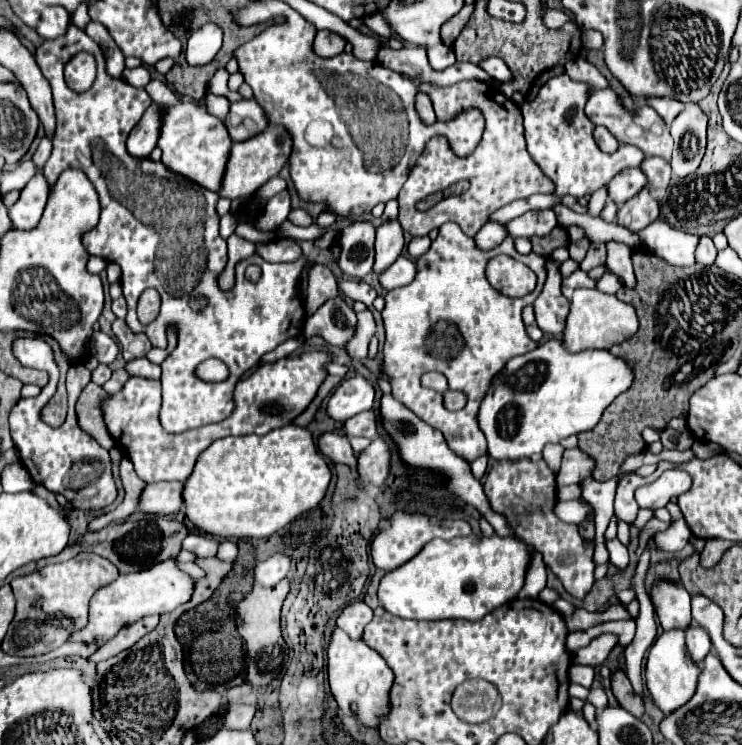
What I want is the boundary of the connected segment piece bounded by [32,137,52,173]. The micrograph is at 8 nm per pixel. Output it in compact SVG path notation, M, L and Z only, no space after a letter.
M44 137L44 139L40 141L40 145L38 145L38 151L36 151L36 153L34 153L34 157L32 157L34 165L38 165L38 173L42 171L42 167L44 167L44 163L46 163L46 159L50 157L50 151L52 151L52 141Z

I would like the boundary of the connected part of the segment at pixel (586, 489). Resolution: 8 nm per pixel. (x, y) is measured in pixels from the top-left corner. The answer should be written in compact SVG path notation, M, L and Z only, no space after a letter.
M616 477L606 481L606 483L600 483L596 479L584 479L584 481L580 481L580 487L582 487L582 499L592 505L594 515L596 515L594 517L595 549L593 561L598 566L609 561L604 531L606 531L612 515L614 515L612 501L614 501L614 493L616 493Z

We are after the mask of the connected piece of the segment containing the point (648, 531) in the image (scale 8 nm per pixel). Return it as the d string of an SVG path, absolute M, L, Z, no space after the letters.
M652 517L648 523L646 523L646 527L644 527L644 531L642 531L642 535L640 535L640 545L646 545L646 541L648 541L648 537L656 531L664 531L668 527L668 523L662 523L662 521L658 521L656 517Z

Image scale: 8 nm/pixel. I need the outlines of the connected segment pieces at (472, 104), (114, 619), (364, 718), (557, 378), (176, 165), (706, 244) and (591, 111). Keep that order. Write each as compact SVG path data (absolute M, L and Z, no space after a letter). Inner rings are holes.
M460 81L458 85L440 87L440 89L428 83L420 83L420 89L430 95L437 120L452 119L464 109L482 109L482 115L486 119L486 129L476 151L470 153L468 157L455 157L444 136L438 135L430 139L420 155L418 171L410 173L408 183L402 187L398 195L398 205L400 205L398 223L402 225L404 231L408 231L412 237L424 237L432 229L438 229L448 221L456 221L466 235L474 237L476 231L488 221L488 215L494 213L496 209L512 203L514 199L526 199L534 193L554 191L554 185L538 169L538 165L534 165L534 159L526 149L522 113L512 99L508 99L508 109L506 109L496 99L496 89L492 89L488 83L482 81ZM462 179L470 181L468 193L442 199L438 205L434 205L428 211L414 209L420 199L436 191L444 191L450 187L450 183L458 183Z
M174 559L162 561L158 565L152 565L150 569L138 571L138 573L120 575L116 581L112 581L110 585L104 585L102 589L98 589L98 593L94 593L94 597L90 599L88 625L84 629L72 633L72 637L68 641L70 643L80 641L86 645L96 643L98 647L102 647L112 637L116 637L118 631L124 627L144 619L148 615L162 615L162 613L174 611L178 605L182 605L190 599L192 587L194 587L194 579L190 579L186 573L182 573L176 567Z
M332 629L328 643L328 683L334 699L340 705L340 711L350 717L350 703L358 709L358 721L368 727L378 727L380 715L388 713L388 691L394 681L386 661L370 649L364 641L354 641L342 629Z
M556 339L538 345L530 353L512 357L498 375L492 379L476 415L478 427L482 429L488 441L488 453L496 461L524 459L532 453L542 453L544 445L548 443L560 443L570 435L594 429L608 403L616 395L620 395L620 391L626 391L634 377L626 361L610 355L606 349L586 349L580 353L568 353L562 347L562 341Z
M182 101L178 105L172 105L166 109L166 117L162 119L162 133L158 137L158 147L162 149L162 163L166 169L170 169L172 173L176 175L182 175L198 185L202 185L204 189L210 189L210 191L218 191L220 189L220 181L222 181L222 175L224 175L224 167L226 167L226 161L228 161L228 155L230 155L230 135L224 127L224 121L218 119L218 117L212 117L206 113L204 105L196 103L196 101Z
M702 237L700 245L696 249L696 261L702 265L714 265L716 261L716 247L710 237Z
M592 89L590 97L586 101L586 115L590 117L590 121L594 121L594 125L604 125L606 129L610 129L610 133L620 141L620 143L630 143L634 147L638 147L644 155L650 157L662 157L662 159L670 159L672 149L674 149L674 141L670 137L670 133L666 131L666 123L662 121L662 117L648 105L634 109L634 113L622 109L622 105L616 99L616 93L612 89Z

